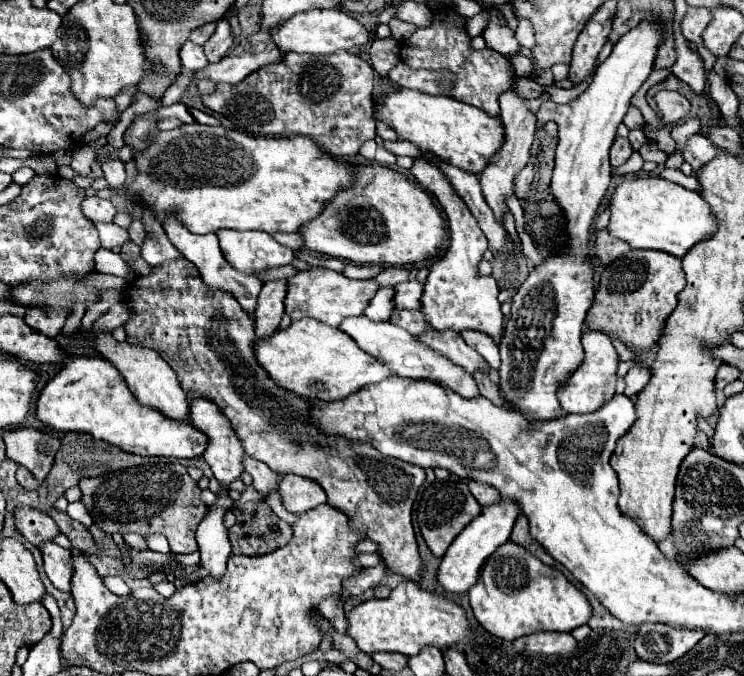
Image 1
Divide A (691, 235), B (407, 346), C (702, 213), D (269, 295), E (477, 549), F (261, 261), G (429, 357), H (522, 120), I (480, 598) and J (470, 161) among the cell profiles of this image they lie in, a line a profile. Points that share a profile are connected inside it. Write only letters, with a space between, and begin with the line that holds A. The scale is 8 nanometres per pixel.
A C
B G
D
E
F
H
I
J

